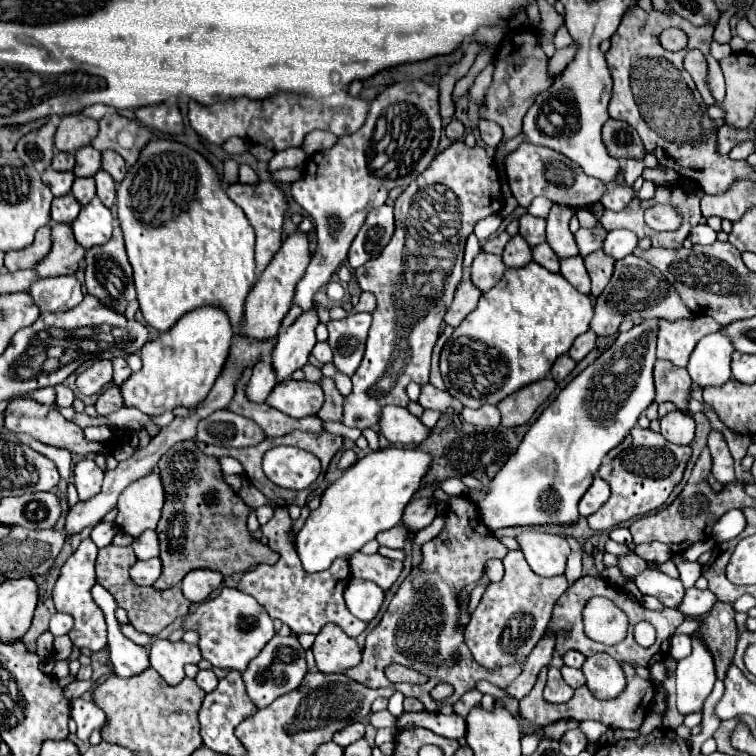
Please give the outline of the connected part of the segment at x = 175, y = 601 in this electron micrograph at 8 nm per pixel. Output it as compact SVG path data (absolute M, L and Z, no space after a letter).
M106 546L98 550L98 562L96 562L96 580L116 598L116 604L120 608L126 610L130 624L138 630L138 632L146 632L146 634L158 634L160 630L164 630L168 624L172 624L176 618L186 616L188 614L188 606L190 602L184 598L182 590L178 586L168 588L168 590L156 590L156 588L144 588L138 586L136 582L132 582L130 578L130 568L136 562L136 554L130 546Z

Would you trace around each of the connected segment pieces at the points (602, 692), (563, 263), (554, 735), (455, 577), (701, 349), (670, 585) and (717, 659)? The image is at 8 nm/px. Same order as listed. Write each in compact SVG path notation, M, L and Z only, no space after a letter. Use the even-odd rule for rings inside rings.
M606 652L588 656L582 666L582 672L586 676L586 686L600 700L614 698L626 686L626 678L620 664Z
M580 256L574 258L564 258L560 260L560 274L582 294L590 292L590 278L584 268L584 260Z
M560 720L552 725L544 727L544 735L554 740L560 740L565 732L571 729L578 728L580 722L576 720Z
M448 496L448 514L444 516L444 520L444 530L422 546L420 566L412 568L408 578L400 584L398 592L394 594L378 626L366 636L362 662L346 670L346 676L360 684L366 684L368 688L388 686L394 690L400 690L404 686L392 684L384 676L384 668L388 664L404 664L426 674L426 684L410 686L408 690L404 690L404 694L418 698L428 712L440 712L440 704L430 698L430 690L440 682L448 682L454 686L454 694L446 700L446 704L452 706L460 700L462 694L474 690L478 680L488 680L490 684L506 688L522 672L518 664L504 666L500 670L480 668L464 644L460 624L460 590L468 584L476 584L484 576L486 562L490 558L504 558L508 548L502 542L498 542L494 534L486 528L486 524L480 520L478 506L474 506L474 502L468 500L468 496ZM454 656L458 658L458 662L448 666L448 660Z
M714 332L704 336L694 348L686 367L692 381L701 388L726 384L732 378L730 374L732 352L734 348L724 334Z
M644 570L636 576L636 586L640 588L642 594L650 594L656 596L658 600L662 600L668 608L676 608L684 596L684 588L680 580L674 580L670 576L666 576L660 570Z
M716 602L708 618L700 626L700 638L710 648L710 654L716 664L716 676L724 680L728 666L732 664L736 650L736 622L734 608L724 602Z

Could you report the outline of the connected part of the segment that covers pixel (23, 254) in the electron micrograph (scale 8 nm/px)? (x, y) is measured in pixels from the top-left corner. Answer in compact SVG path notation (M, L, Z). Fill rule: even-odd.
M44 226L36 232L36 240L32 242L32 246L6 252L4 266L8 268L8 272L16 272L16 270L24 270L24 268L36 268L36 264L46 256L46 252L50 252L50 246L52 246L50 226Z

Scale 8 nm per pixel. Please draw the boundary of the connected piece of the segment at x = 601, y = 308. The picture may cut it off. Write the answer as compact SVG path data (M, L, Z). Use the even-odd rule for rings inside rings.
M628 254L626 258L616 262L612 280L608 282L604 292L596 298L590 330L596 336L612 336L618 332L618 326L622 320L632 320L634 324L638 324L646 318L678 320L678 318L690 318L690 316L692 312L682 304L674 286L668 284L668 280L664 280L664 276L656 272L656 268L650 266L644 258Z

